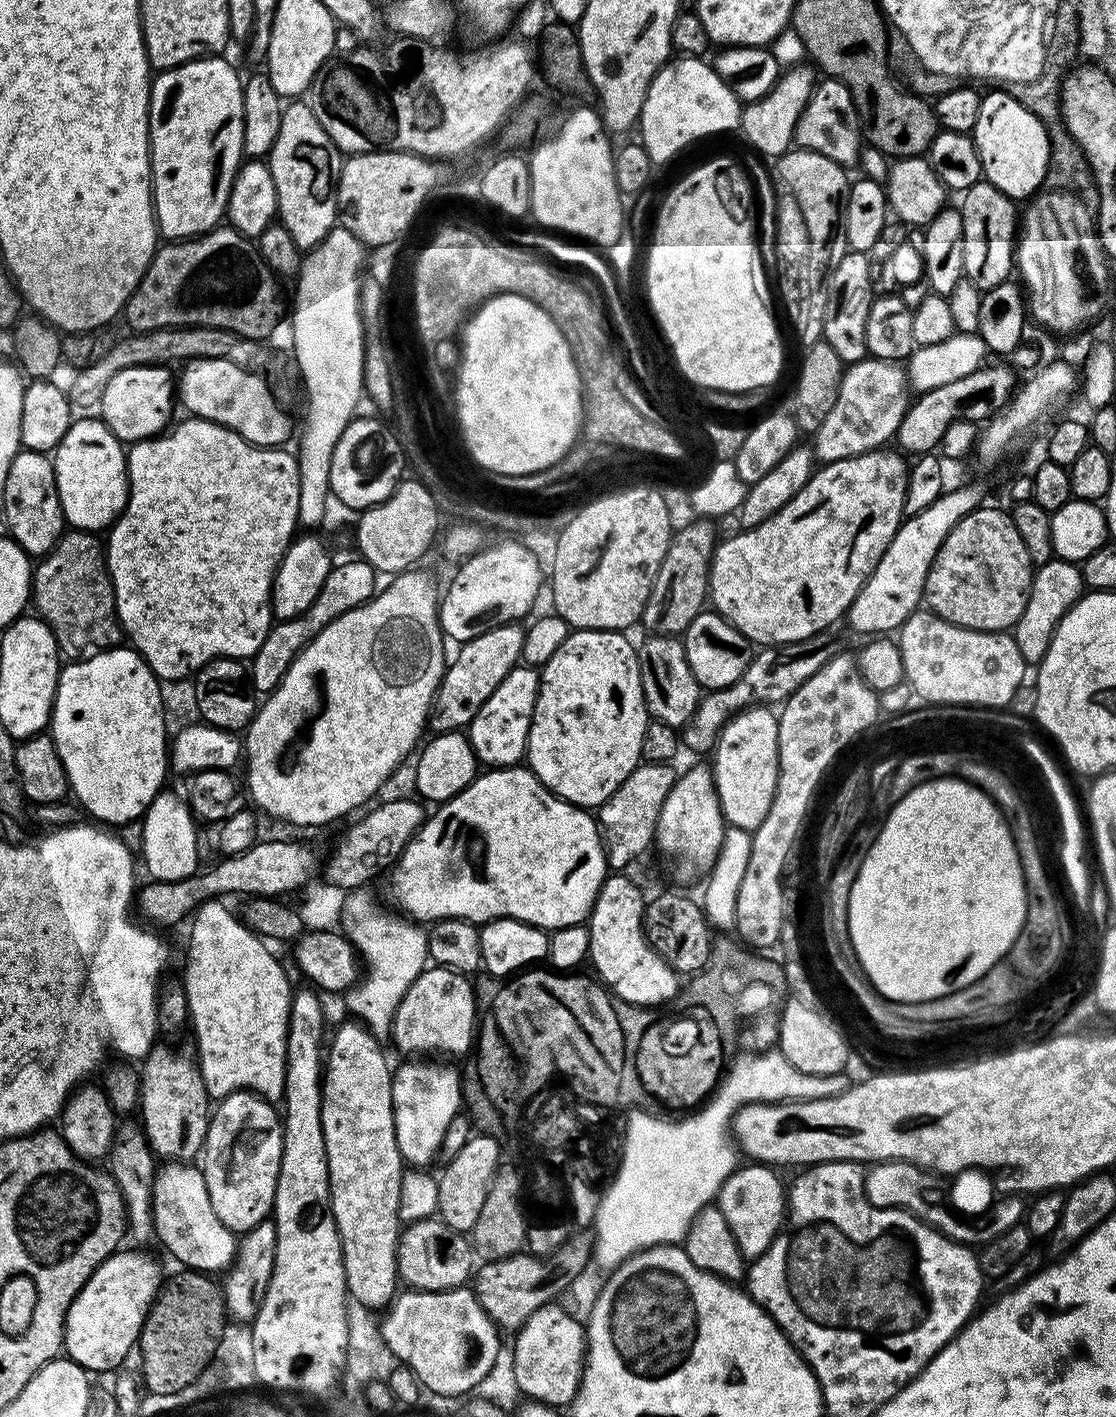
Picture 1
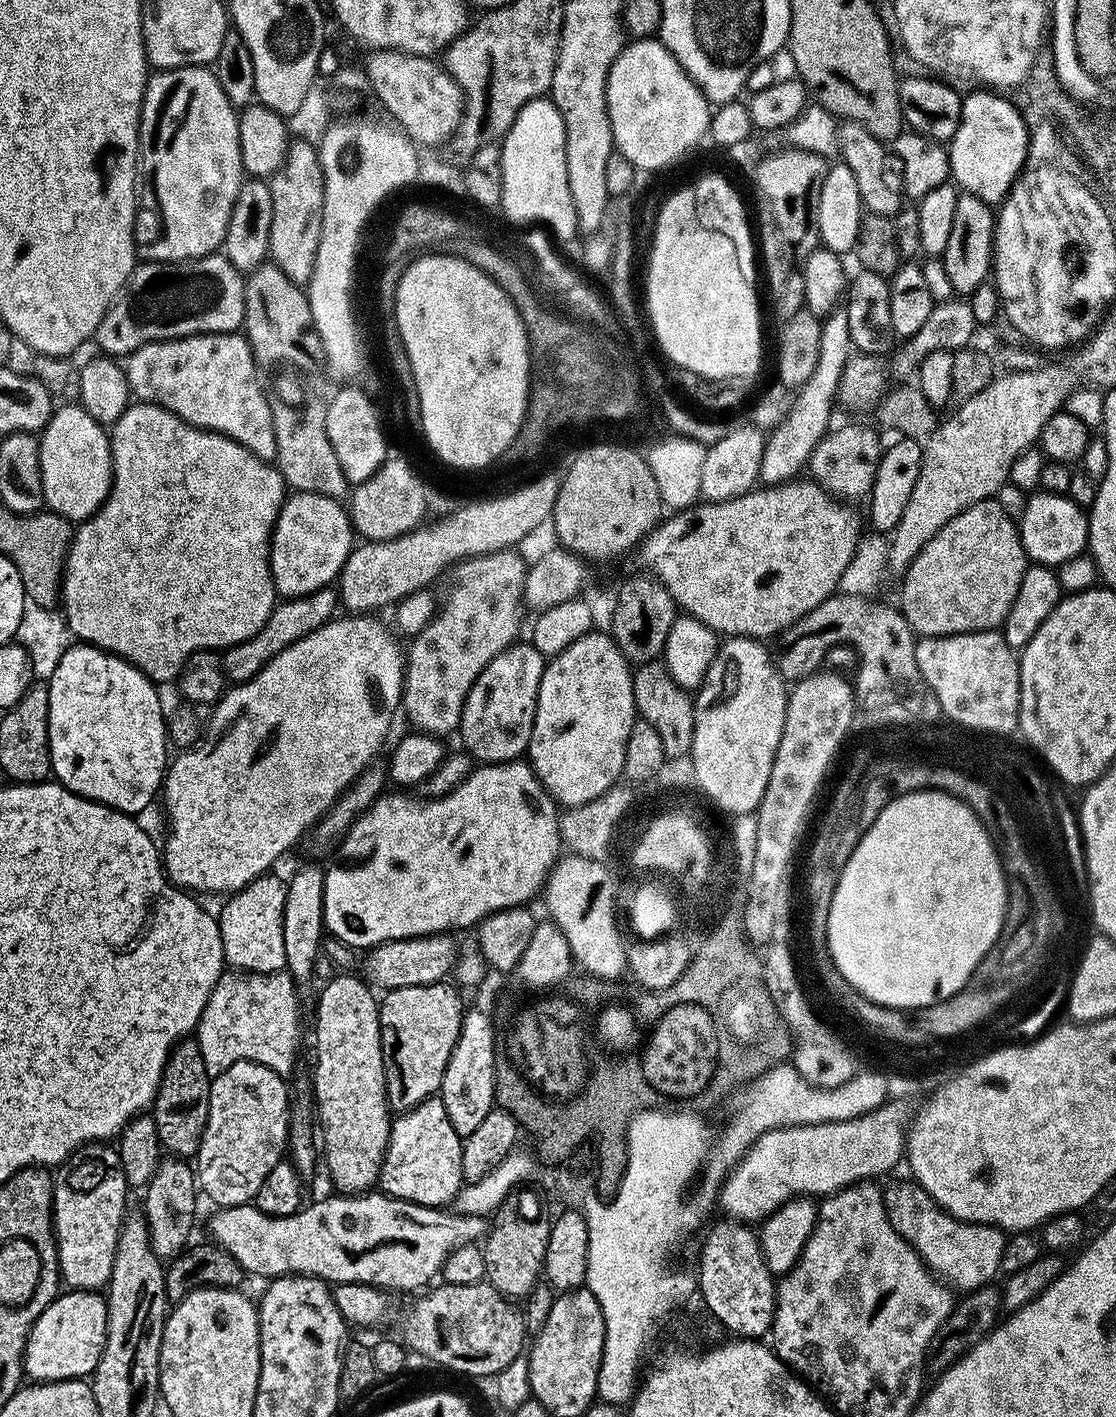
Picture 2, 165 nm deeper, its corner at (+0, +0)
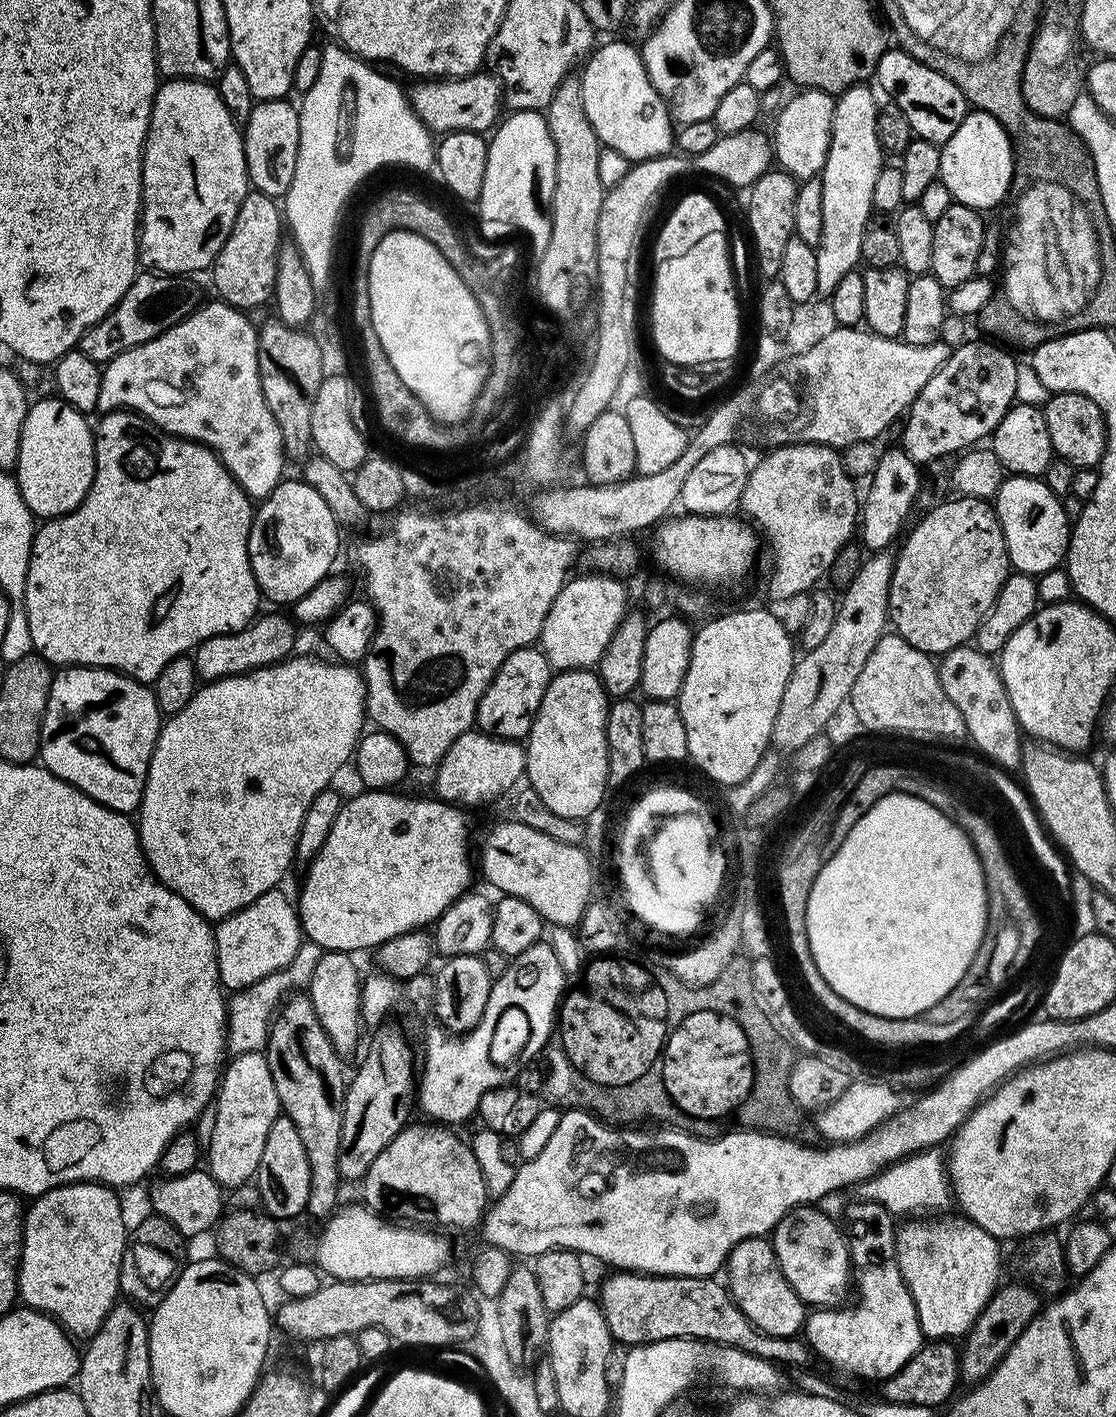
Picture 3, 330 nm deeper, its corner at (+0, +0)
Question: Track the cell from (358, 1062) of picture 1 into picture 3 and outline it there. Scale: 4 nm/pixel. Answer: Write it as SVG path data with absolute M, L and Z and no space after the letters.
M326 950L314 968L308 987L308 995L315 1013L318 1014L331 1044L342 1058L348 1057L347 1055L355 1048L360 1028L362 1029L360 1008L363 981L354 960L355 957L351 953Z

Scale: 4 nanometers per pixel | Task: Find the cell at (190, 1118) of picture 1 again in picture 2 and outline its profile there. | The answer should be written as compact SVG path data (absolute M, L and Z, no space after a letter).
M161 1159L156 1168L156 1175L143 1189L142 1195L144 1195L142 1215L148 1221L152 1249L161 1258L175 1258L181 1255L189 1243L188 1235L191 1234L192 1223L196 1220L198 1181L193 1165L187 1159Z

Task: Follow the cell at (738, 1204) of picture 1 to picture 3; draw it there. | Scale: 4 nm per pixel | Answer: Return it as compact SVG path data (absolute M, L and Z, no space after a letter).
M816 1206L793 1208L779 1220L770 1233L770 1243L778 1266L808 1306L835 1308L843 1305L850 1296L852 1260L848 1257L848 1241L845 1233Z

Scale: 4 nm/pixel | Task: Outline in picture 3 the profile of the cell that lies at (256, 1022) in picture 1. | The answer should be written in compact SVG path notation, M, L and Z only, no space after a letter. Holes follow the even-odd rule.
M305 939L294 960L284 969L266 974L264 978L252 985L237 991L227 1001L228 1030L226 1033L226 1048L229 1053L259 1052L267 1045L268 1031L272 1029L273 1019L289 994L309 987L311 975L318 960L322 958L325 949L319 948L313 940ZM233 998L233 1000L232 1000Z

